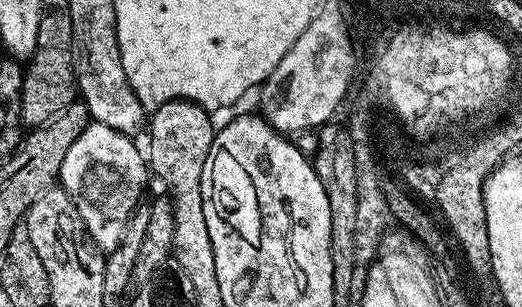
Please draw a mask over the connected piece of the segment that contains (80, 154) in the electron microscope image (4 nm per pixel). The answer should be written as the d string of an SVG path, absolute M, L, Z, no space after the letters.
M91 120L80 131L72 147L68 147L68 155L64 155L64 163L58 172L60 187L72 199L87 237L102 251L117 247L126 222L139 208L138 200L146 189L148 161L143 150L141 153L130 140L127 134Z

